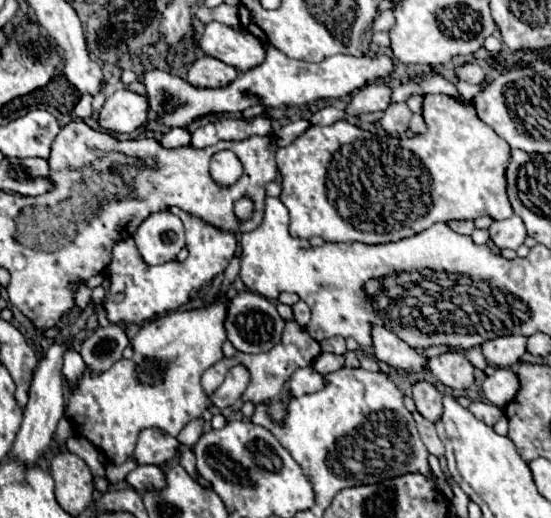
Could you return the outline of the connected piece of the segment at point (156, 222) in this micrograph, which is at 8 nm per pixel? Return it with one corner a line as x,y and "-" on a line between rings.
158,211
142,221
134,241
148,265
168,263
184,247
184,225
170,211

